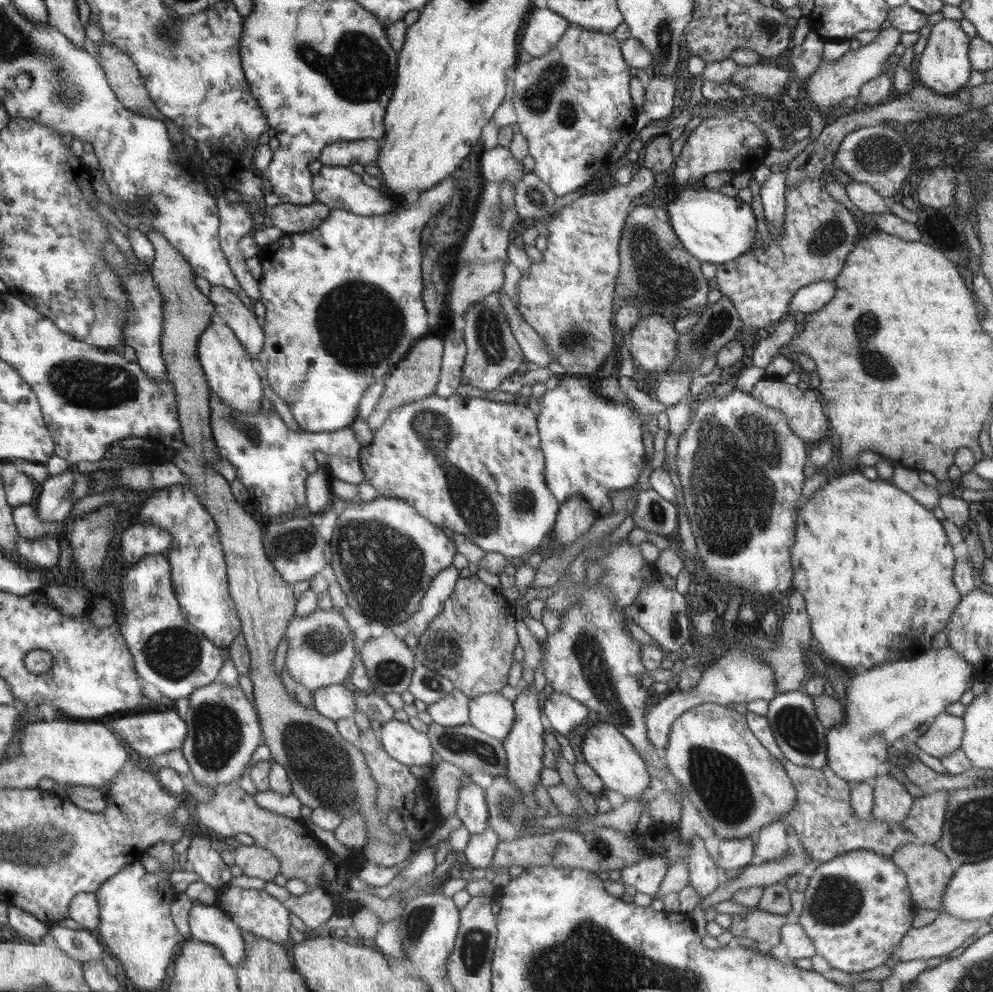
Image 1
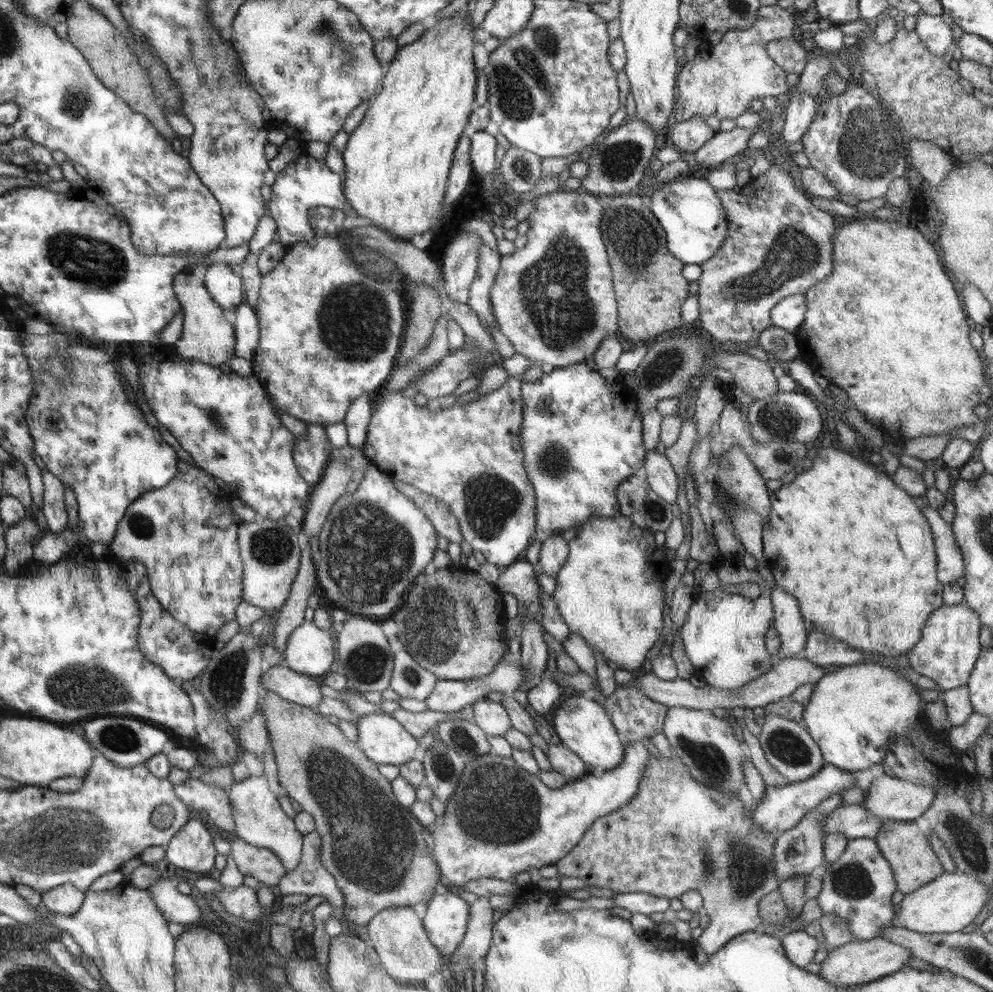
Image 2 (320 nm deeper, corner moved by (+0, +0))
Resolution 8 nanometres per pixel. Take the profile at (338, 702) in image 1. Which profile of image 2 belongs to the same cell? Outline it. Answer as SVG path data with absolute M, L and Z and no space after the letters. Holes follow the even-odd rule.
M283 664L269 667L261 676L261 686L266 690L277 694L282 700L311 709L322 698L321 685L319 679L294 672Z

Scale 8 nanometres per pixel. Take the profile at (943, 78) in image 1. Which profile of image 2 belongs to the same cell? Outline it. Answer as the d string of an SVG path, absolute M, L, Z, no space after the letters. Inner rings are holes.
M920 12L916 19L915 31L928 50L941 57L946 49L950 47L952 50L956 47L951 36L951 25L944 15L932 16Z

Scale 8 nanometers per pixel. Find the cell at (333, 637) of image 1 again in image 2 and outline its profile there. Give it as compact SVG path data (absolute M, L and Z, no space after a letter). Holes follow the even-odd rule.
M304 621L286 641L283 655L283 665L319 679L330 673L334 662L334 638L330 630L320 630L312 621Z

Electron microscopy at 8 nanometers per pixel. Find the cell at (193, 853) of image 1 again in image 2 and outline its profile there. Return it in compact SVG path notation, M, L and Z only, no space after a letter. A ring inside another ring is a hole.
M190 819L185 827L170 840L165 850L170 864L190 872L208 872L214 868L216 850L208 828L200 819Z

